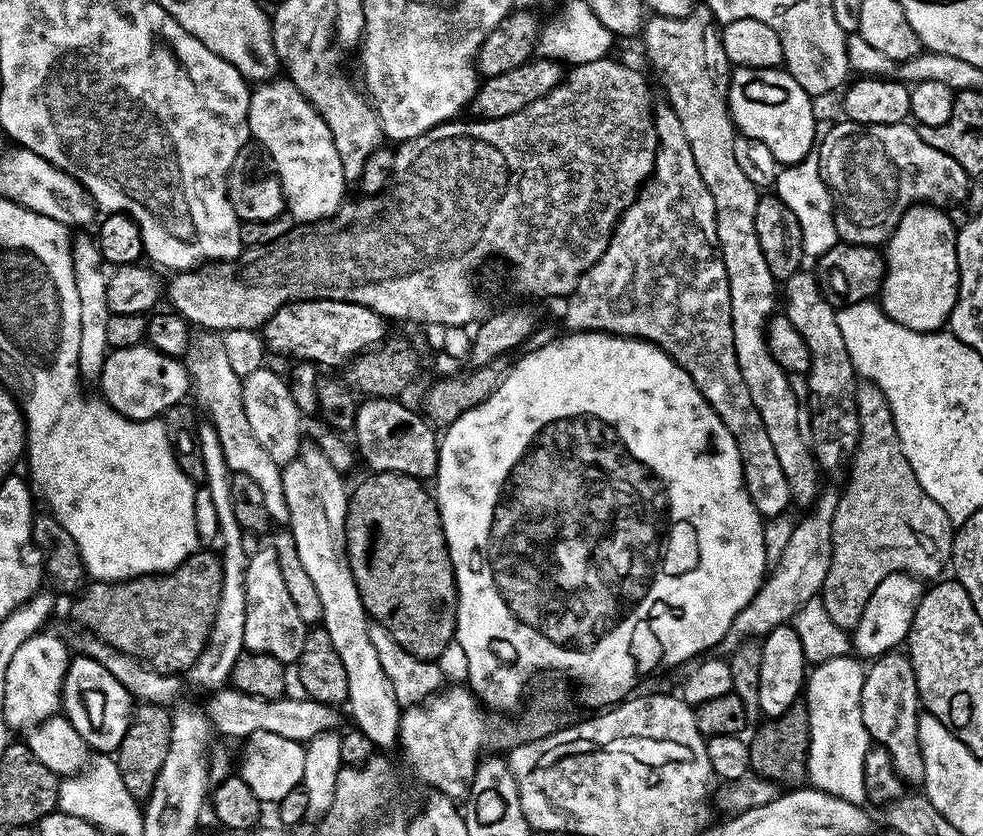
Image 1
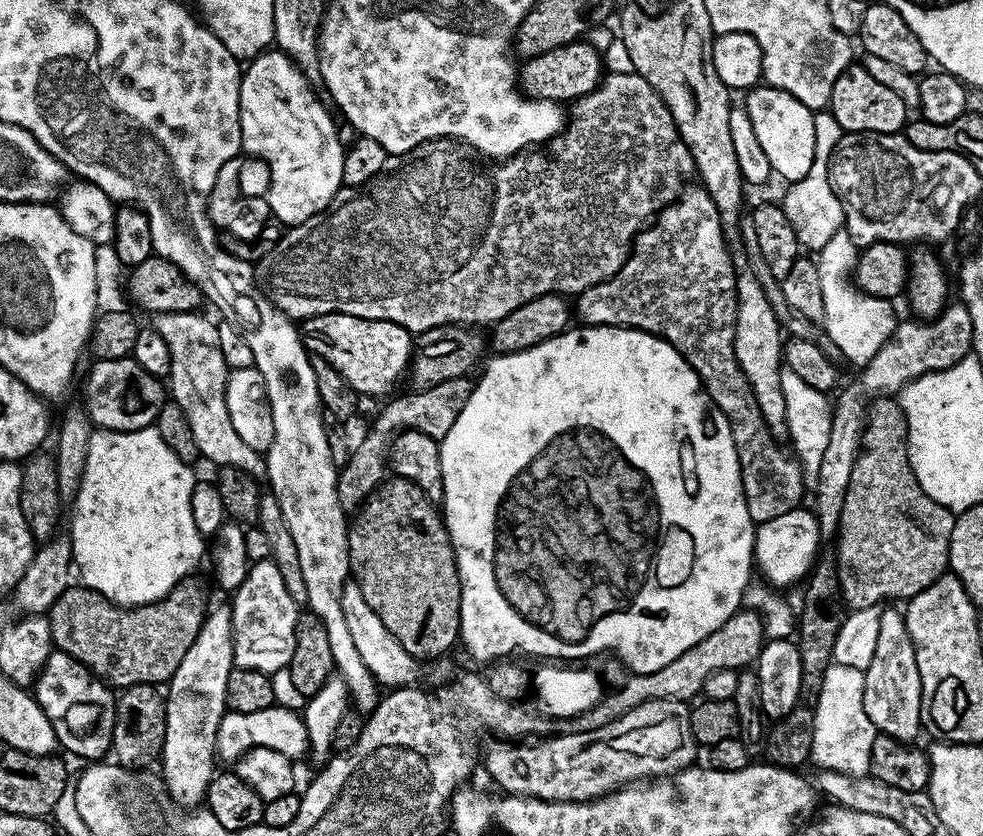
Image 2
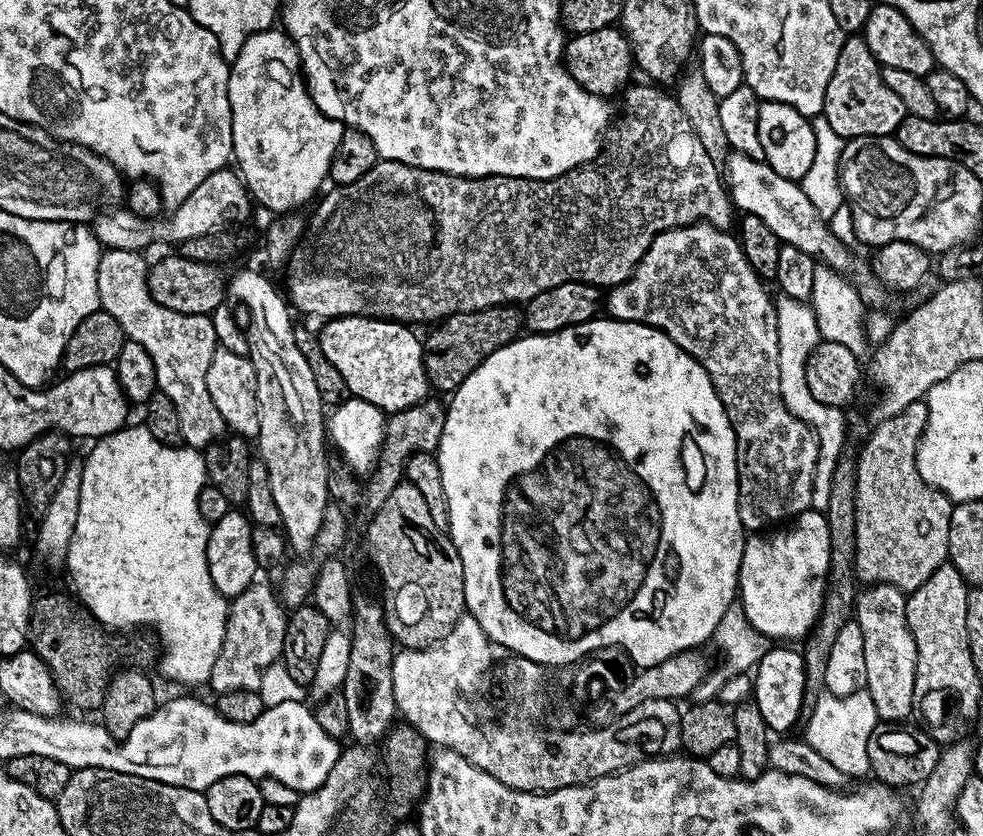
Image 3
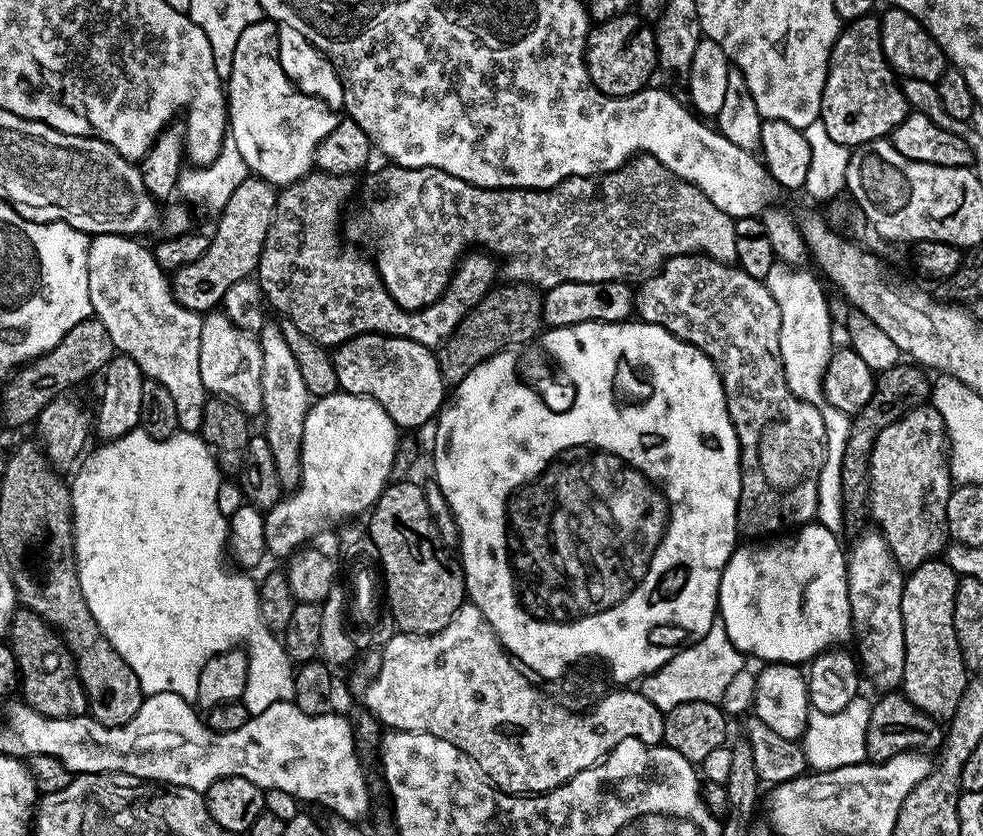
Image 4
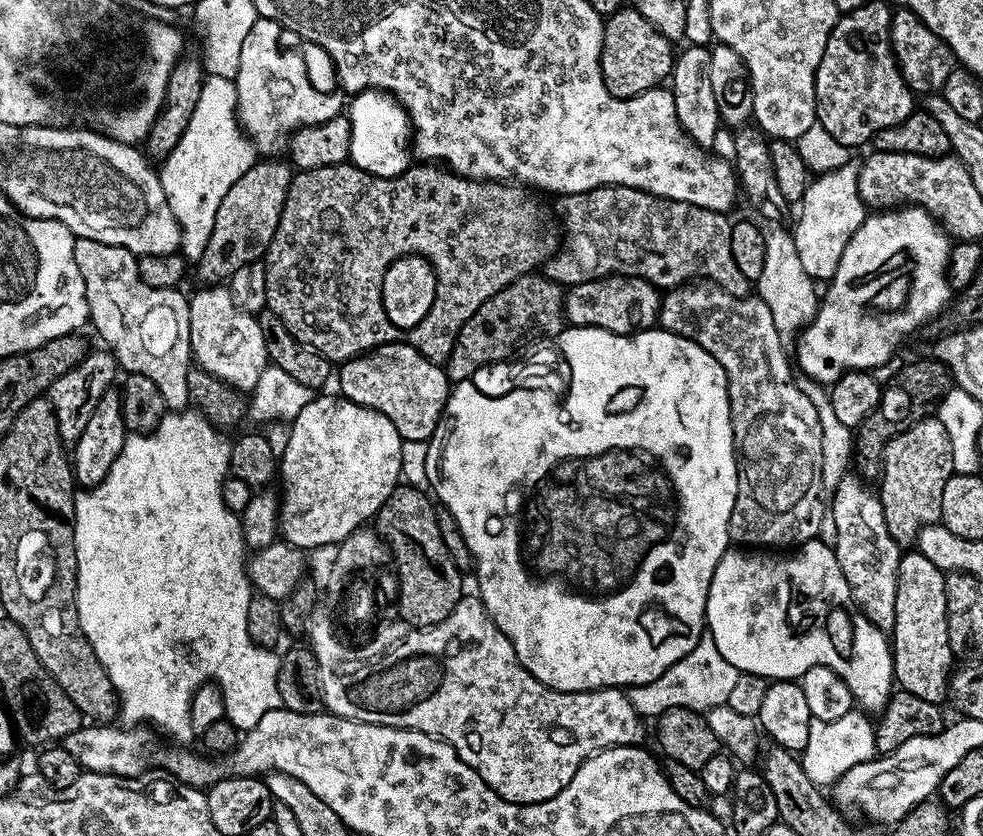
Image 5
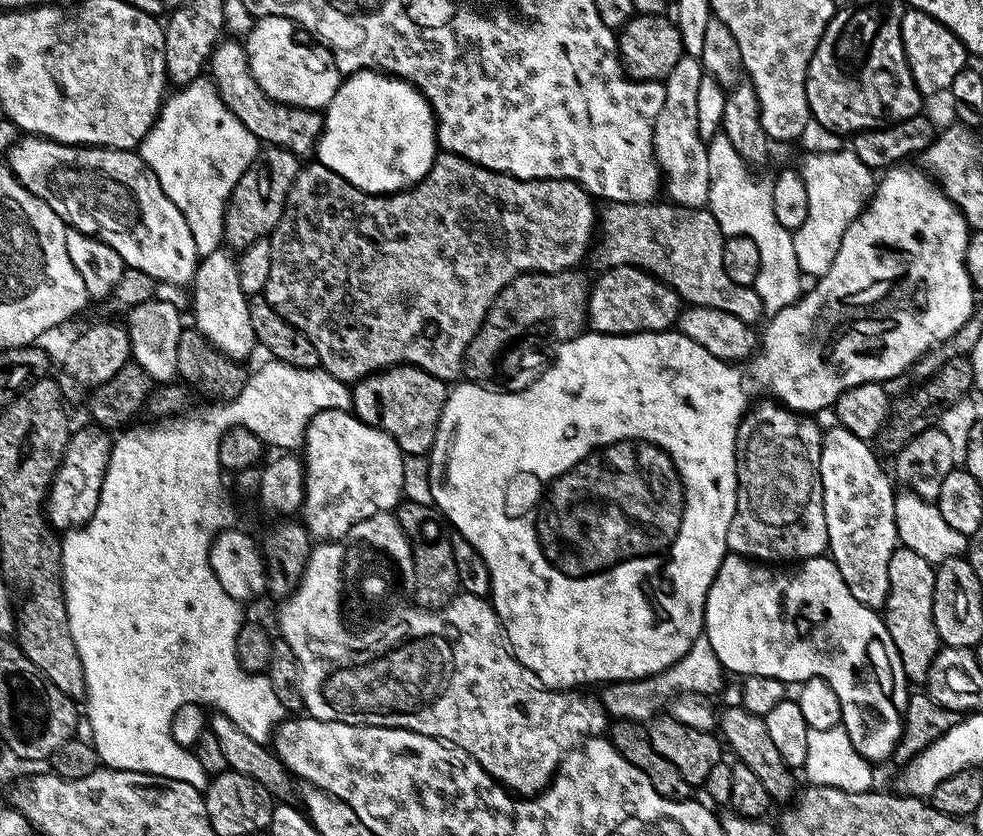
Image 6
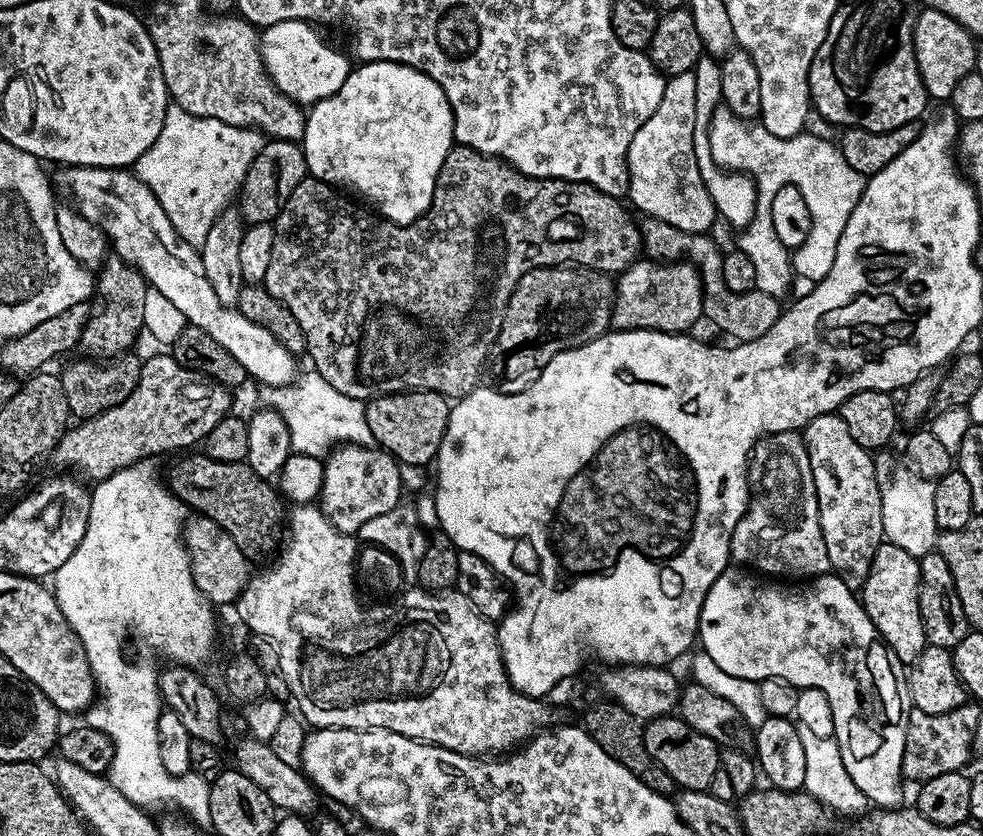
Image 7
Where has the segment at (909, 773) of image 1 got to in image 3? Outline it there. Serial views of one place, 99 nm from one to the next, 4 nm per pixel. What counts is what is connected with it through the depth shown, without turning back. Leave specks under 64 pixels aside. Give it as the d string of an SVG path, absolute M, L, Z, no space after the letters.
M870 584L864 587L861 587L859 591L856 593L856 611L854 613L854 623L860 627L862 630L862 642L864 643L864 661L866 662L866 682L868 683L866 691L870 694L870 698L874 698L874 710L876 711L877 717L881 721L884 722L904 722L907 721L909 718L908 715L913 715L914 709L917 707L918 704L918 697L914 694L914 678L916 677L916 663L918 662L918 654L916 653L916 643L914 642L914 634L910 630L910 626L906 622L906 606L908 605L908 601L906 599L905 593L901 592L900 589L895 588L894 586L890 586L889 584Z

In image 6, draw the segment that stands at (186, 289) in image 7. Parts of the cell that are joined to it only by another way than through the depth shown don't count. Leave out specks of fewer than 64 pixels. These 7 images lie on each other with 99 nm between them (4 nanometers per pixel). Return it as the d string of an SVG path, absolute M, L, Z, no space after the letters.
M24 134L9 147L6 153L6 159L8 161L8 167L11 168L12 173L16 175L18 182L23 188L30 190L30 194L42 198L42 202L46 202L46 206L50 206L50 210L54 210L54 214L58 214L58 218L62 218L68 228L77 228L82 234L96 236L102 242L106 242L106 246L110 246L113 250L118 252L125 267L146 272L146 274L151 276L155 281L162 284L166 282L174 286L184 287L191 285L193 278L196 276L200 257L197 254L197 246L194 243L194 236L190 231L190 226L187 225L186 218L182 217L181 211L178 210L174 202L166 198L165 191L162 190L162 186L158 183L158 178L156 178L154 172L146 166L137 151L119 148L79 148L76 144L59 144L53 140L45 140L43 136Z

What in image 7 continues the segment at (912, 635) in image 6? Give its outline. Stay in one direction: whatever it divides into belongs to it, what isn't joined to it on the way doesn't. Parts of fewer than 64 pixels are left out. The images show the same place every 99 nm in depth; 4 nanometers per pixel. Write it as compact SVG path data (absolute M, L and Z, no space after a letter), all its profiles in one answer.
M882 542L874 554L870 574L866 578L864 587L859 589L858 599L864 605L870 622L874 622L880 639L906 666L914 663L922 654L922 650L929 645L918 606L919 593L919 559L906 554L906 550L902 550L902 546Z

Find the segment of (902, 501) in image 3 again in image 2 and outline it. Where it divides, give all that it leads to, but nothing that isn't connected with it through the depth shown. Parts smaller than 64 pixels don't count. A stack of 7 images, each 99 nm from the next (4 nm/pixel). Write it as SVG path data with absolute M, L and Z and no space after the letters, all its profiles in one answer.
M885 394L867 405L860 450L855 457L854 474L850 474L850 486L842 502L840 530L834 549L840 596L852 610L875 608L883 605L884 599L888 602L907 601L945 575L956 516L926 495L922 486L918 486L918 478L914 478L914 470L908 461L908 423L899 399Z

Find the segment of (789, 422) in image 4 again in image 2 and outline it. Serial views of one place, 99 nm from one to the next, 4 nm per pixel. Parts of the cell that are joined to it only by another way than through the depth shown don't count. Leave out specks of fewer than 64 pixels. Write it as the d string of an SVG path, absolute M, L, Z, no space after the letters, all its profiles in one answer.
M703 186L685 187L677 196L676 201L667 204L661 212L647 226L636 233L635 240L632 241L631 249L628 253L624 265L608 280L603 280L601 284L590 286L585 292L580 293L574 300L574 312L577 317L581 316L585 325L591 326L610 326L611 328L636 328L640 332L649 332L652 336L658 336L668 344L672 344L688 359L688 365L700 375L700 381L704 383L704 388L708 392L708 397L712 400L718 410L730 422L730 434L734 438L734 446L738 450L738 462L740 463L740 473L742 474L742 486L744 487L744 497L746 498L746 510L750 510L750 518L753 524L758 525L762 522L770 522L770 518L778 518L778 514L786 514L790 510L801 507L806 489L804 473L801 469L799 460L793 458L787 451L780 449L781 441L773 436L772 431L766 426L762 414L758 410L758 402L752 393L750 382L746 380L746 374L738 366L734 358L734 326L736 325L736 274L737 267L734 263L733 253L728 253L729 241L724 235L724 227L720 224L720 215L710 198L710 194Z

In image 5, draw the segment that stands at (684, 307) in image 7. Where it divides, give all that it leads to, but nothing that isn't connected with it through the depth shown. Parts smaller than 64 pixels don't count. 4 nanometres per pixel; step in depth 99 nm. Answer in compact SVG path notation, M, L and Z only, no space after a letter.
M603 276L571 285L564 293L564 319L573 328L601 328L619 336L657 327L661 289L637 276Z

